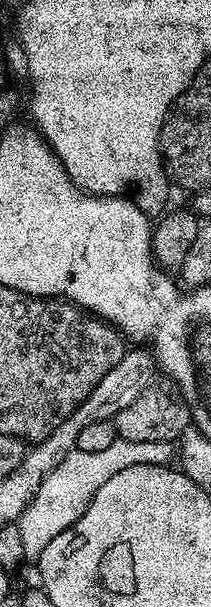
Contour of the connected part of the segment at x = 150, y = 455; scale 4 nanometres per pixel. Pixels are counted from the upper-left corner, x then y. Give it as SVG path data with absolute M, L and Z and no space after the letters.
M121 438L114 440L112 446L105 450L70 450L63 460L51 470L40 482L35 496L28 502L16 523L20 530L20 539L24 541L24 554L26 560L37 561L38 555L56 538L56 534L64 534L64 530L71 528L88 510L92 498L96 498L96 490L112 478L120 470L126 470L128 466L136 464L164 464L169 465L174 456L175 445L169 440L157 440L156 442L128 442Z

